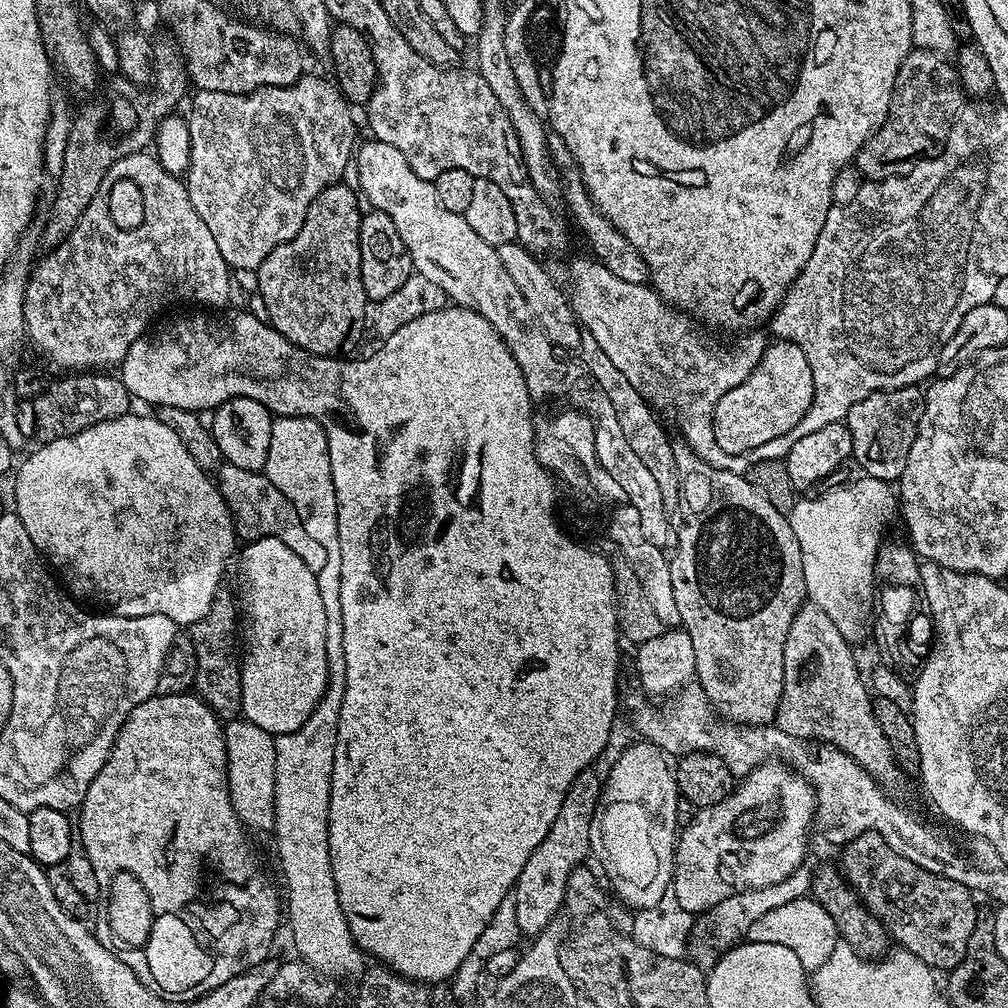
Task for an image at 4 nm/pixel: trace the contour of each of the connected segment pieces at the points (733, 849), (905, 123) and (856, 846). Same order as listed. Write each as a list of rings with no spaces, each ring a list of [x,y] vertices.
[[[775,758],[764,761],[749,776],[743,777],[722,802],[699,809],[690,826],[679,833],[670,889],[675,904],[683,912],[703,914],[722,902],[722,898],[730,898],[730,894],[780,882],[805,863],[804,851],[808,848],[808,832],[810,836],[814,828],[815,814],[816,791],[808,779]]]
[[[913,49],[899,67],[886,120],[855,158],[861,177],[869,181],[904,176],[916,163],[937,155],[965,103],[966,94],[955,67],[932,51]]]
[[[867,832],[858,834],[851,842],[843,845],[838,861],[839,871],[844,879],[857,893],[861,903],[867,908],[870,915],[876,917],[885,928],[889,937],[896,940],[901,949],[914,954],[922,962],[926,962],[933,970],[950,970],[962,962],[966,954],[966,942],[970,942],[970,934],[974,934],[974,922],[978,907],[977,897],[971,888],[962,886],[945,876],[934,874],[930,870],[922,870],[910,858],[902,858],[898,850],[893,850],[882,838],[882,834]]]

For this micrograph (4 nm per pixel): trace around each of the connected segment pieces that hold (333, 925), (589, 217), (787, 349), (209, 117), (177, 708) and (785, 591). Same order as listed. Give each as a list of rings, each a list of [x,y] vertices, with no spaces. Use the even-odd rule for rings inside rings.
[[[276,416],[272,422],[270,454],[266,454],[263,473],[285,498],[296,507],[302,518],[302,526],[317,539],[326,550],[326,566],[316,573],[318,590],[322,594],[322,606],[326,606],[326,658],[328,659],[328,688],[320,704],[309,715],[309,720],[293,733],[276,736],[276,773],[274,774],[274,818],[276,848],[280,851],[280,872],[284,875],[286,892],[286,928],[292,931],[295,955],[322,974],[335,978],[354,976],[360,978],[366,971],[365,953],[360,951],[350,934],[346,914],[342,914],[342,902],[338,902],[338,890],[334,886],[334,870],[330,866],[330,842],[328,841],[328,815],[330,814],[330,786],[334,770],[334,746],[342,698],[346,694],[346,658],[342,650],[342,550],[338,546],[338,506],[334,494],[334,478],[330,474],[328,439],[322,426],[310,416]]]
[[[549,131],[548,149],[554,166],[560,172],[562,198],[568,202],[569,212],[576,218],[581,232],[588,238],[588,242],[592,246],[591,255],[599,260],[602,266],[606,266],[606,270],[610,270],[610,274],[618,274],[618,278],[622,278],[626,282],[648,284],[650,273],[646,262],[642,262],[642,254],[638,254],[638,250],[634,250],[634,246],[630,246],[630,242],[626,242],[626,234],[622,234],[622,230],[618,230],[600,213],[598,206],[586,190],[586,182],[582,178],[578,162],[574,160],[574,154],[570,154],[570,146],[566,146],[565,140],[558,138],[556,132]]]
[[[788,343],[778,344],[766,354],[762,366],[756,370],[756,376],[752,376],[742,388],[728,388],[726,394],[715,404],[714,418],[712,419],[714,438],[728,452],[742,452],[752,446],[758,446],[758,444],[774,438],[776,434],[788,430],[800,418],[800,414],[804,412],[808,403],[813,401],[813,394],[813,374],[802,348],[796,343],[792,346],[788,346]]]
[[[301,75],[290,86],[274,86],[273,88],[259,88],[253,92],[243,92],[242,94],[230,94],[229,92],[202,92],[197,91],[191,97],[192,113],[187,113],[186,119],[189,138],[189,166],[186,173],[186,187],[190,194],[190,202],[194,202],[194,210],[198,210],[198,218],[206,222],[206,227],[210,230],[210,235],[214,242],[218,242],[218,250],[222,250],[222,258],[227,262],[229,269],[241,268],[248,274],[255,273],[267,256],[275,248],[282,246],[298,230],[302,230],[302,222],[306,222],[306,210],[310,210],[310,202],[318,198],[318,194],[330,184],[335,184],[343,177],[346,166],[350,162],[350,157],[354,152],[352,144],[352,112],[347,100],[344,99],[340,89],[335,83],[319,80],[316,76]]]
[[[191,691],[187,692],[175,692],[169,696],[161,696],[159,694],[152,696],[146,702],[142,702],[138,706],[134,706],[134,710],[130,710],[130,714],[126,718],[126,722],[120,727],[120,732],[116,735],[116,741],[112,747],[112,753],[106,758],[106,762],[102,766],[102,770],[98,770],[98,774],[94,778],[94,782],[90,782],[90,790],[86,790],[86,798],[80,803],[78,809],[78,815],[80,815],[80,824],[78,820],[78,830],[82,834],[82,846],[86,850],[86,854],[90,858],[90,866],[94,866],[94,874],[98,878],[98,882],[102,886],[108,886],[112,879],[115,878],[119,872],[129,872],[138,878],[142,886],[145,887],[146,894],[149,895],[149,900],[152,903],[152,929],[149,932],[149,938],[142,947],[142,953],[144,953],[144,960],[150,966],[150,976],[152,978],[151,983],[155,986],[155,989],[170,997],[173,1001],[176,1000],[189,1000],[189,1002],[195,1002],[200,999],[201,996],[205,996],[210,990],[214,990],[214,986],[222,986],[222,982],[230,982],[230,978],[234,978],[238,974],[242,974],[246,970],[250,970],[254,966],[258,966],[264,960],[269,959],[270,953],[268,952],[272,948],[272,939],[276,936],[276,927],[281,927],[282,924],[282,896],[276,893],[276,888],[270,881],[264,877],[264,872],[258,865],[252,861],[252,852],[248,849],[248,840],[245,829],[240,823],[240,819],[237,818],[236,812],[232,809],[232,803],[230,802],[230,790],[228,789],[228,763],[226,762],[226,742],[224,741],[224,730],[222,727],[221,717],[216,716],[208,709],[206,702],[201,700],[199,695],[193,694]]]
[[[679,438],[672,440],[672,449],[674,450],[674,462],[680,474],[680,502],[678,505],[678,513],[680,512],[680,524],[678,520],[678,531],[674,536],[674,549],[676,553],[671,553],[670,561],[670,577],[671,585],[674,590],[674,599],[677,602],[678,613],[681,615],[680,623],[683,631],[690,634],[690,642],[694,642],[694,662],[696,663],[695,679],[702,686],[702,690],[706,694],[709,705],[717,716],[723,716],[725,720],[731,720],[734,724],[770,724],[775,721],[776,711],[778,710],[778,702],[782,696],[782,686],[784,685],[784,647],[786,646],[786,638],[790,634],[790,622],[794,622],[794,618],[800,613],[800,605],[805,603],[806,593],[804,591],[804,575],[802,574],[802,550],[798,546],[798,538],[794,538],[794,530],[792,529],[791,519],[785,513],[774,510],[774,506],[770,506],[770,502],[766,502],[766,498],[762,498],[762,494],[758,494],[758,490],[754,490],[754,486],[750,486],[747,475],[739,472],[731,472],[730,470],[722,470],[715,468],[706,463],[702,458],[698,458],[698,454],[694,454],[694,450],[690,450],[690,446],[684,440]]]

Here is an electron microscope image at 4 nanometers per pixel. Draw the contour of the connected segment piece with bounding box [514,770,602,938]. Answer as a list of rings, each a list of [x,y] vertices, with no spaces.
[[[589,770],[578,774],[574,782],[570,782],[570,790],[566,790],[566,798],[562,798],[562,807],[558,809],[558,818],[550,826],[546,838],[538,842],[534,854],[530,854],[530,862],[522,866],[522,874],[518,874],[514,895],[516,905],[514,915],[518,917],[518,926],[525,937],[535,938],[545,926],[564,907],[566,882],[575,868],[589,859],[590,822],[600,804],[601,777]]]

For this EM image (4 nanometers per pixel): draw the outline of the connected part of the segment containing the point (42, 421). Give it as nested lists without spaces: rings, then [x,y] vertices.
[[[64,374],[61,380],[49,383],[33,399],[37,419],[35,439],[40,442],[78,434],[103,420],[129,415],[133,397],[116,374]]]

